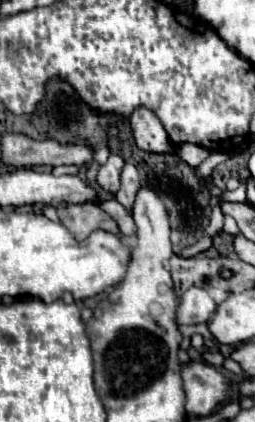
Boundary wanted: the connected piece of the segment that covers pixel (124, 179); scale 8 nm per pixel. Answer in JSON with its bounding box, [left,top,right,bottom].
[116,162,140,208]

